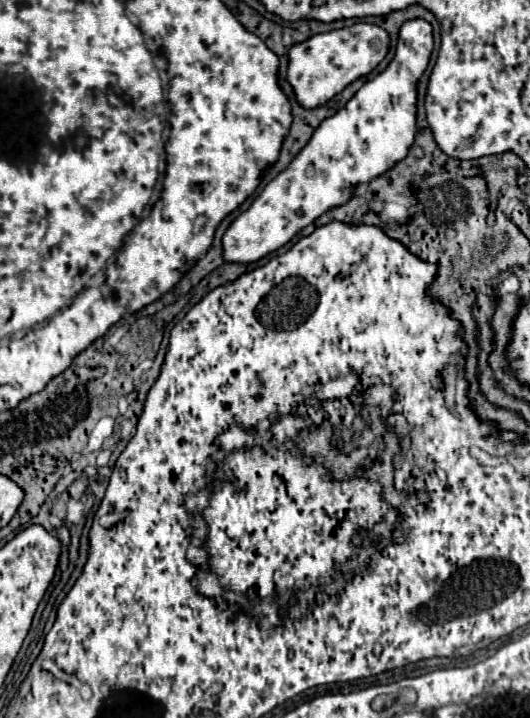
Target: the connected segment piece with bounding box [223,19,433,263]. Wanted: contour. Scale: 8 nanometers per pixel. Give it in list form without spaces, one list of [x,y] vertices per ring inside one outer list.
[[[423,19],[405,21],[399,31],[399,41],[395,47],[395,57],[389,67],[379,73],[375,79],[367,81],[343,109],[339,109],[333,117],[325,119],[319,129],[313,133],[311,141],[301,149],[301,153],[291,161],[291,165],[279,173],[251,203],[247,211],[243,211],[223,235],[223,257],[231,263],[253,263],[267,253],[279,249],[281,245],[289,243],[303,227],[313,223],[319,215],[327,213],[333,207],[345,205],[359,183],[367,183],[387,169],[393,169],[403,157],[407,157],[409,147],[413,145],[415,137],[415,119],[417,119],[417,83],[427,69],[429,57],[433,51],[433,33],[431,25]]]

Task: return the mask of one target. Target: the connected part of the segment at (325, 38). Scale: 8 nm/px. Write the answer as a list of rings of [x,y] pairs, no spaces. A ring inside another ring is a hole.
[[[355,23],[329,33],[319,33],[289,49],[287,81],[293,87],[295,99],[305,109],[317,109],[331,97],[341,93],[351,81],[371,73],[389,51],[389,35],[383,27],[371,23]]]

